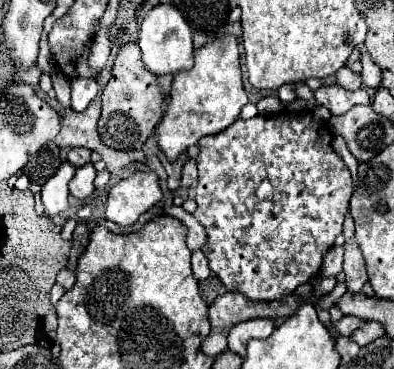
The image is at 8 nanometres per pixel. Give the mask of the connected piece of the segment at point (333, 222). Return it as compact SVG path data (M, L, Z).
M309 109L299 111L299 113L281 111L281 113L271 115L271 117L255 115L251 119L237 119L233 125L229 125L221 133L207 135L207 137L199 139L199 143L197 143L197 147L199 147L199 155L197 155L199 183L197 183L197 193L195 193L195 199L197 199L195 217L205 227L205 233L207 233L203 253L209 259L209 267L211 267L211 271L217 273L217 277L223 281L223 285L229 291L239 291L239 293L247 295L251 301L273 301L273 299L279 299L287 293L293 293L301 283L307 283L313 275L319 273L323 255L335 243L335 237L343 231L347 203L349 203L351 193L353 193L351 173L349 173L347 165L343 163L343 159L333 151L333 147L329 143L331 139L333 139L333 133L331 133L329 125L325 121L315 121L313 111L309 111Z

